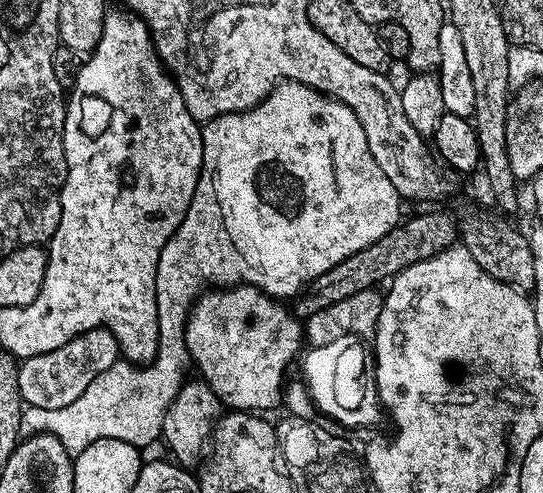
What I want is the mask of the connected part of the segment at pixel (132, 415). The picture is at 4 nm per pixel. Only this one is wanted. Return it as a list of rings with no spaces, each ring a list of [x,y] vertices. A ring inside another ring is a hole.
[[[281,81],[269,93],[268,98],[259,101],[253,109],[216,117],[203,126],[202,132],[204,135],[204,154],[202,155],[200,178],[196,184],[192,202],[182,219],[182,223],[162,247],[158,267],[156,268],[158,351],[155,359],[141,364],[139,367],[133,367],[123,359],[117,360],[116,364],[111,365],[106,371],[102,371],[102,375],[98,375],[98,379],[94,379],[94,383],[90,383],[90,387],[86,387],[86,391],[82,391],[82,395],[78,395],[78,399],[74,399],[74,403],[70,403],[66,407],[58,407],[57,409],[25,408],[20,414],[21,434],[52,433],[60,440],[62,447],[72,455],[81,453],[87,445],[103,437],[106,439],[122,439],[126,443],[137,447],[145,447],[144,445],[150,444],[151,441],[159,442],[161,440],[163,416],[166,415],[167,408],[170,407],[186,382],[184,372],[190,369],[190,358],[186,347],[186,339],[184,338],[184,324],[188,321],[188,310],[192,308],[201,290],[205,287],[231,287],[243,283],[253,285],[255,289],[262,290],[270,297],[277,299],[293,298],[318,276],[330,271],[331,267],[336,267],[343,259],[364,250],[370,243],[374,243],[382,235],[388,234],[390,230],[398,226],[401,220],[400,204],[402,204],[402,201],[399,193],[394,190],[394,185],[383,174],[377,161],[370,154],[369,143],[366,141],[366,131],[362,131],[362,123],[358,123],[358,115],[349,105],[343,105],[334,97],[326,97],[317,89],[309,87],[309,85],[303,85],[297,81]]]

